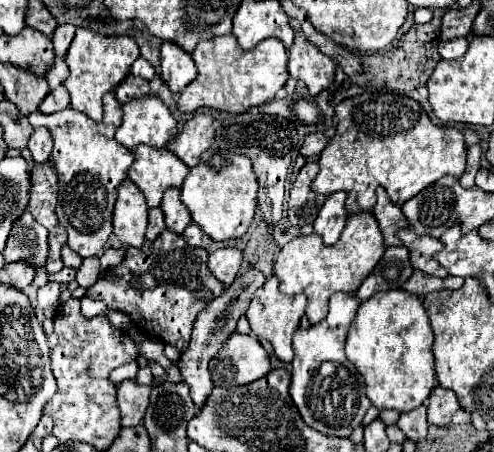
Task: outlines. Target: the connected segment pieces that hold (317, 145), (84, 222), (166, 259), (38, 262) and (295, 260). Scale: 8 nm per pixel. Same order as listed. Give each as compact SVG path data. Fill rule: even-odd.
M313 132L313 134L307 134L303 146L301 146L301 156L305 158L311 158L311 156L317 156L321 154L321 150L329 144L329 138L323 134L323 132Z
M105 94L103 108L103 122L93 122L73 108L51 116L41 112L29 114L29 122L33 126L43 126L51 132L51 162L59 178L57 220L69 234L67 246L81 258L99 256L113 234L113 206L117 200L117 188L127 178L127 170L133 164L133 152L115 140L115 130L121 124L121 106L115 94Z
M165 230L161 234L161 238L157 238L153 242L147 240L143 248L127 248L123 262L115 268L107 270L95 282L95 286L87 288L87 296L91 300L103 300L107 304L107 308L113 308L113 310L119 310L119 312L127 314L131 318L133 326L141 328L147 334L157 336L163 344L171 344L179 350L185 350L185 346L189 346L191 330L193 330L193 322L195 322L197 314L201 310L205 310L205 306L213 298L221 296L223 290L225 290L223 284L217 282L217 278L213 278L213 274L209 274L207 250L187 246L183 236L173 234L171 230Z
M25 208L23 214L17 218L17 222L13 222L13 230L3 250L3 258L7 264L25 262L33 268L43 268L47 252L49 252L47 228L43 228Z
M359 212L347 220L339 242L333 246L325 246L321 238L317 238L315 234L299 236L285 244L275 260L275 276L279 278L283 294L307 296L305 316L311 324L317 324L327 316L327 302L331 294L335 292L355 294L361 282L373 272L383 252L385 244L377 220L373 218L371 212Z

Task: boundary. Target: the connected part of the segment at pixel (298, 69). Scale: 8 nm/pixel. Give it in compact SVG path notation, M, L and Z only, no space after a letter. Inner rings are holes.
M301 32L295 36L293 46L289 48L289 76L301 80L309 96L315 98L319 92L329 88L335 80L335 62L325 56L315 44L311 44Z

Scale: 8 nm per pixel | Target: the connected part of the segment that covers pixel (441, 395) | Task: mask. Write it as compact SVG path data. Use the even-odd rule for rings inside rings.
M437 386L429 396L427 422L433 426L447 426L457 410L459 410L457 396L451 390Z

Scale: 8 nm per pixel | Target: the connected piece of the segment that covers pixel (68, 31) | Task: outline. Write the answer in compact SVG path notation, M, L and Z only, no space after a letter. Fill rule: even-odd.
M57 26L57 30L55 30L51 40L55 44L55 54L59 58L65 58L67 50L69 50L69 44L71 44L71 40L75 36L75 30L77 30L75 26Z

